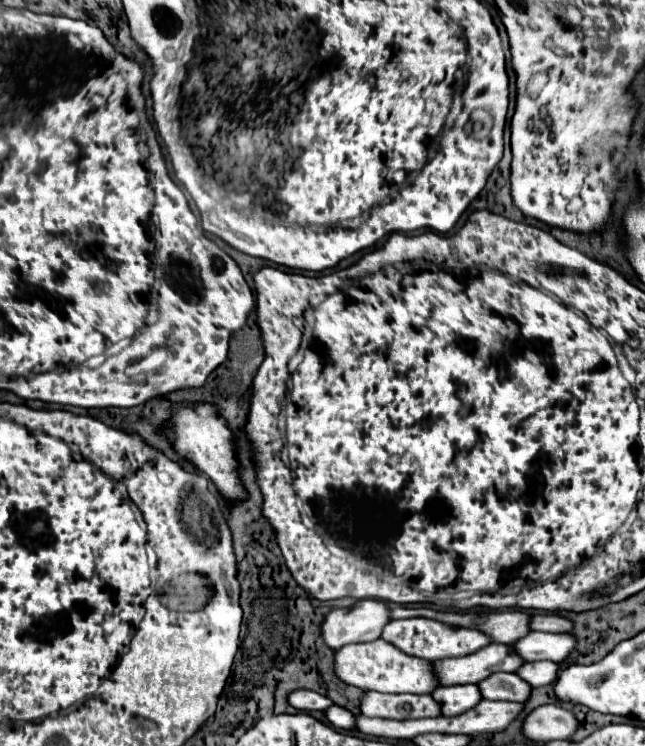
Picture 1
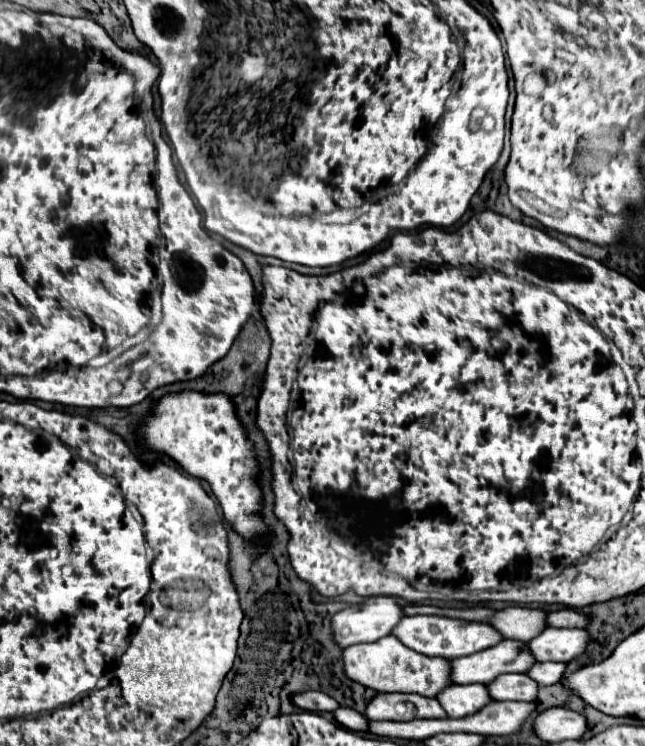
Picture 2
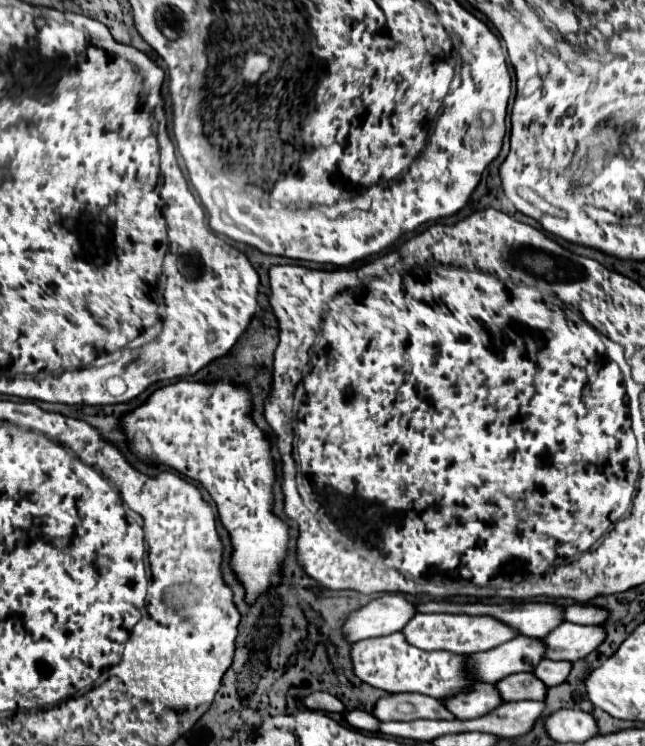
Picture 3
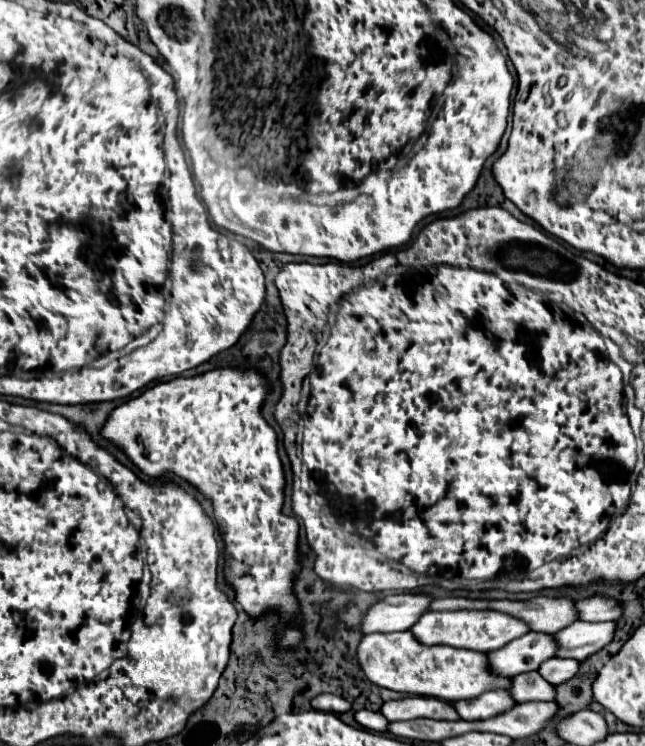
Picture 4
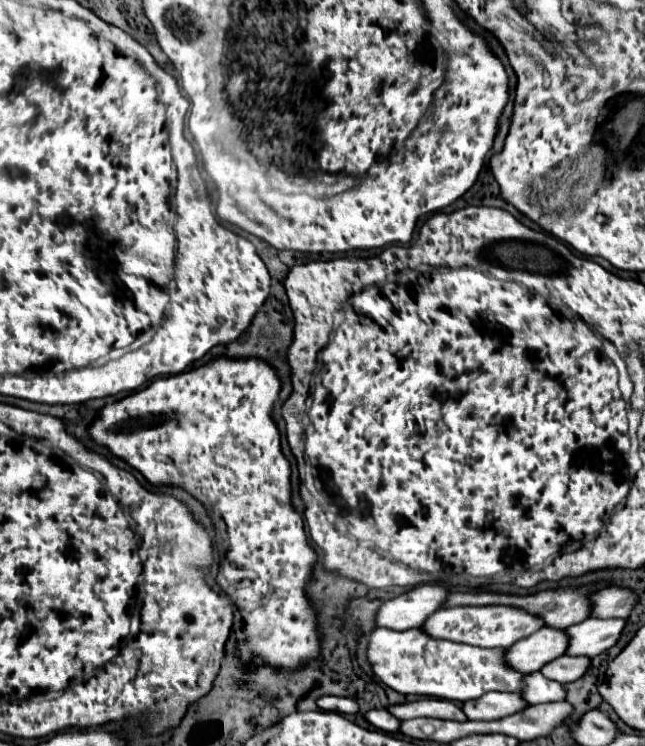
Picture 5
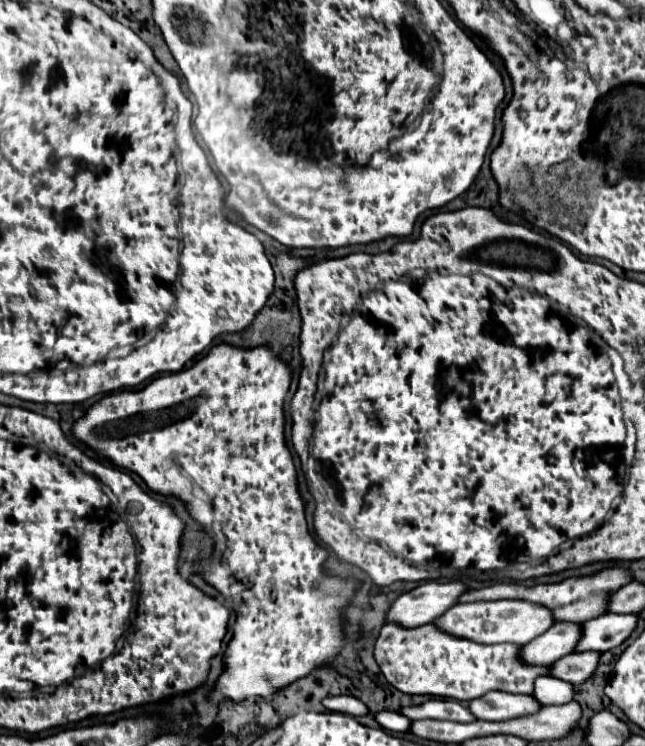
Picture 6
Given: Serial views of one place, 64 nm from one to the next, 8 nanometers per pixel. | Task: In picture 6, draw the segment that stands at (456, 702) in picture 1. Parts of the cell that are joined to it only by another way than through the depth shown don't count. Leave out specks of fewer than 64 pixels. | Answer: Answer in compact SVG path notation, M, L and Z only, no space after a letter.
M488 692L476 700L470 702L470 712L480 718L480 720L510 720L512 716L528 716L528 712L538 712L542 706L536 702L534 696L524 696L524 694L510 694L510 692Z

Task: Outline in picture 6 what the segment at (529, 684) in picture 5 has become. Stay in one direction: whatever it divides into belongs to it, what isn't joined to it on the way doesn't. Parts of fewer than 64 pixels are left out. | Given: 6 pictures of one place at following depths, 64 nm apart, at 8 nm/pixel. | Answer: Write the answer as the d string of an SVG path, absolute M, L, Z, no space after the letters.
M542 676L534 682L534 694L540 704L568 704L574 700L574 686L554 676Z

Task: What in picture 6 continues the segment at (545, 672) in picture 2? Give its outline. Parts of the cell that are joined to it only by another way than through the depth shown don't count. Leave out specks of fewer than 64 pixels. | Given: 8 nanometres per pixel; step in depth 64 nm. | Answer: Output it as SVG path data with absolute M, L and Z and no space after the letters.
M574 652L574 654L568 654L568 656L556 660L550 666L550 674L554 678L566 680L570 684L582 684L596 672L600 656L602 656L600 652Z

